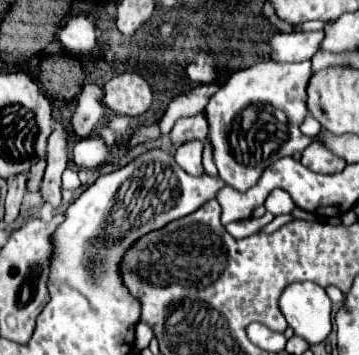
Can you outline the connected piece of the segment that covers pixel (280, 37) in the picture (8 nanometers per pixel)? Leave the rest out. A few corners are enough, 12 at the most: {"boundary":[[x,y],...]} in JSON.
{"boundary":[[323,31],[277,33],[271,59],[307,61],[319,51]]}

